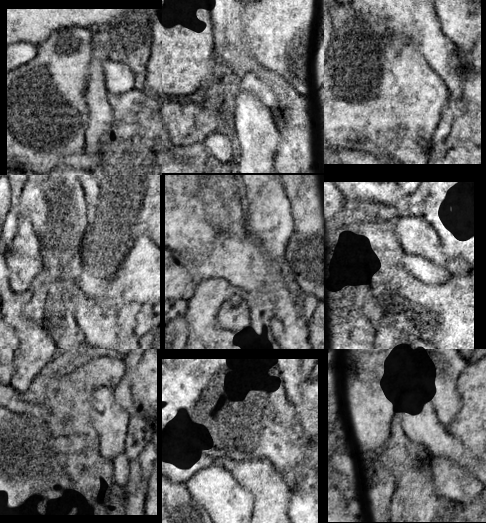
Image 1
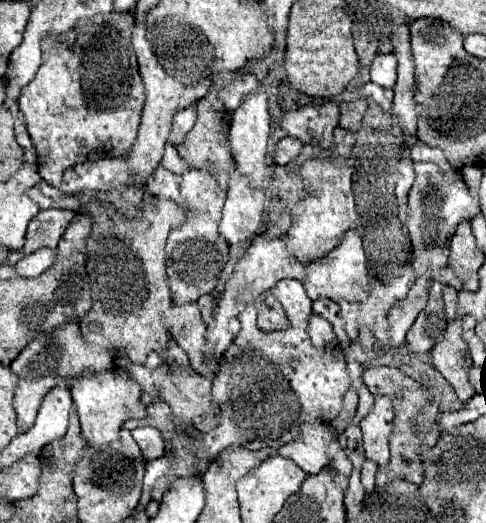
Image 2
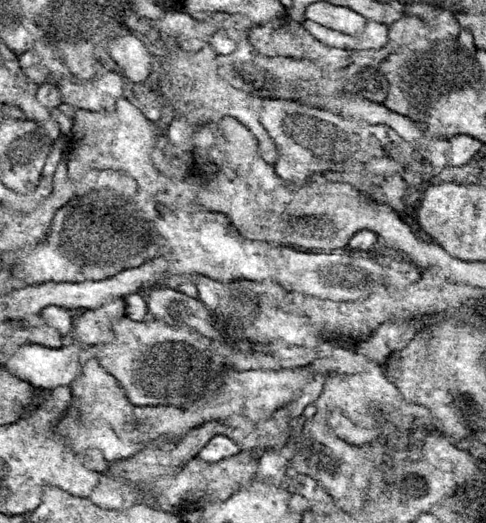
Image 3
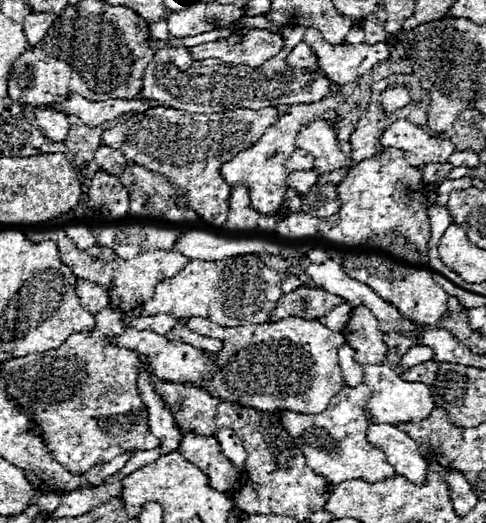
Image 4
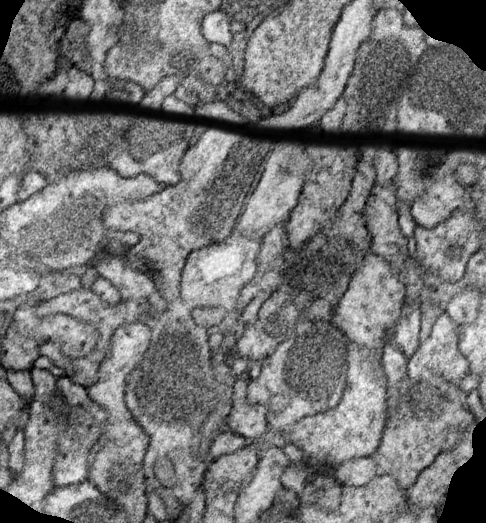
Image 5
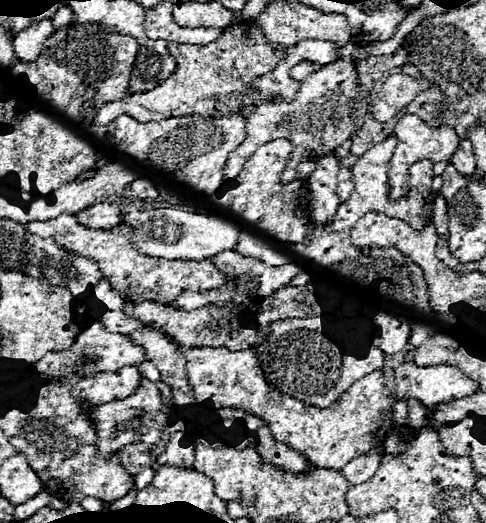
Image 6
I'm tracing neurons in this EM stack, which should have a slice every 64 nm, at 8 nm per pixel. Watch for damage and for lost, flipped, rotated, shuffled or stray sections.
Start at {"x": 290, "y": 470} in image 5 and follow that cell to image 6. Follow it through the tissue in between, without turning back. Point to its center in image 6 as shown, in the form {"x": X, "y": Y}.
{"x": 418, "y": 417}

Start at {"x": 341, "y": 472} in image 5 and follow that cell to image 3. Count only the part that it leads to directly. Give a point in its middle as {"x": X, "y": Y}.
{"x": 95, "y": 462}

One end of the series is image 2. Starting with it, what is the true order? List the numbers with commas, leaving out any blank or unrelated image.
2, 1, 4, 3, 6, 5

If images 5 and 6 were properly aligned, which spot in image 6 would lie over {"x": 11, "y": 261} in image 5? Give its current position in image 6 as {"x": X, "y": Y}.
{"x": 377, "y": 86}

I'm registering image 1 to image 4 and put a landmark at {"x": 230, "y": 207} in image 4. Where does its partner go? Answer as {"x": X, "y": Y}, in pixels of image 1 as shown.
{"x": 186, "y": 249}

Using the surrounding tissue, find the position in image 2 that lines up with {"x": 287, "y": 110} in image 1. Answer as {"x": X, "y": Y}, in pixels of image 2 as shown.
{"x": 217, "y": 113}

